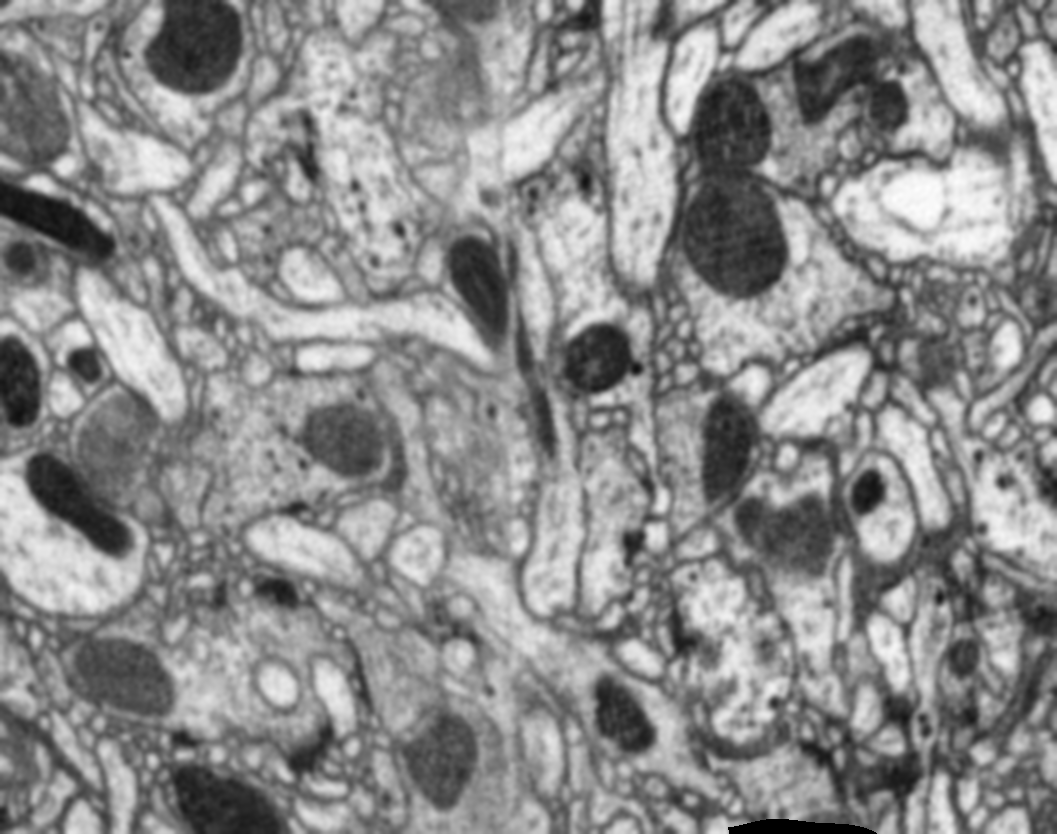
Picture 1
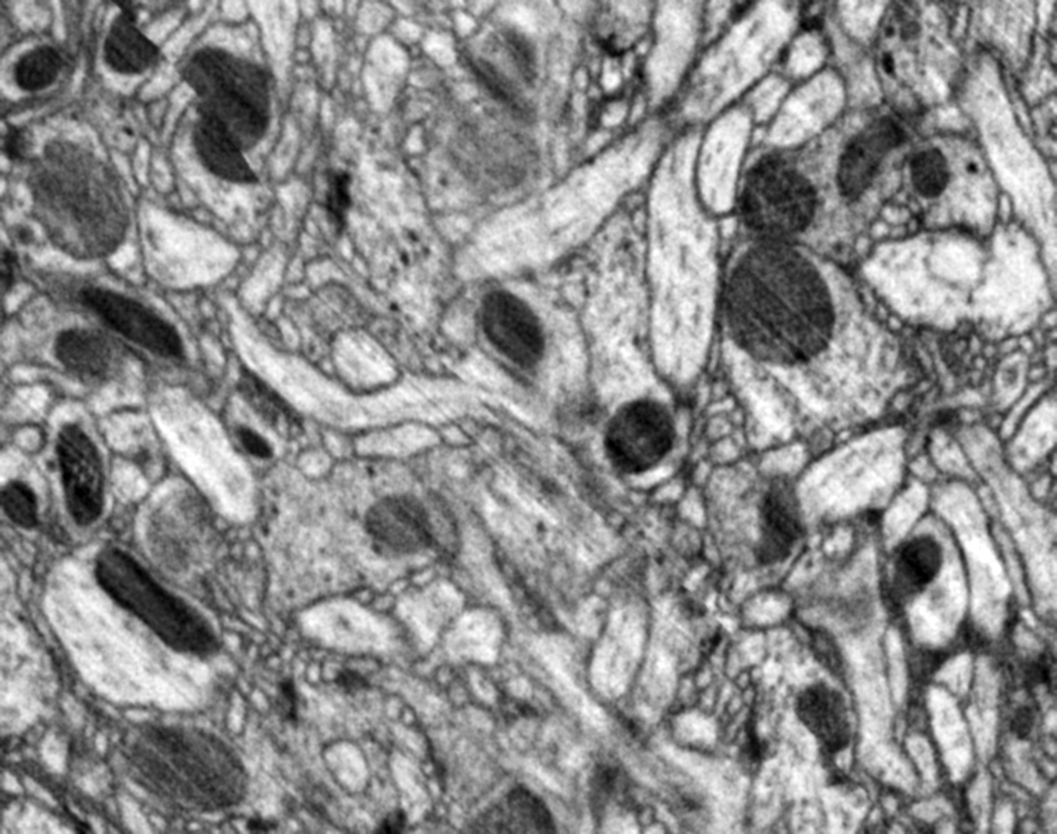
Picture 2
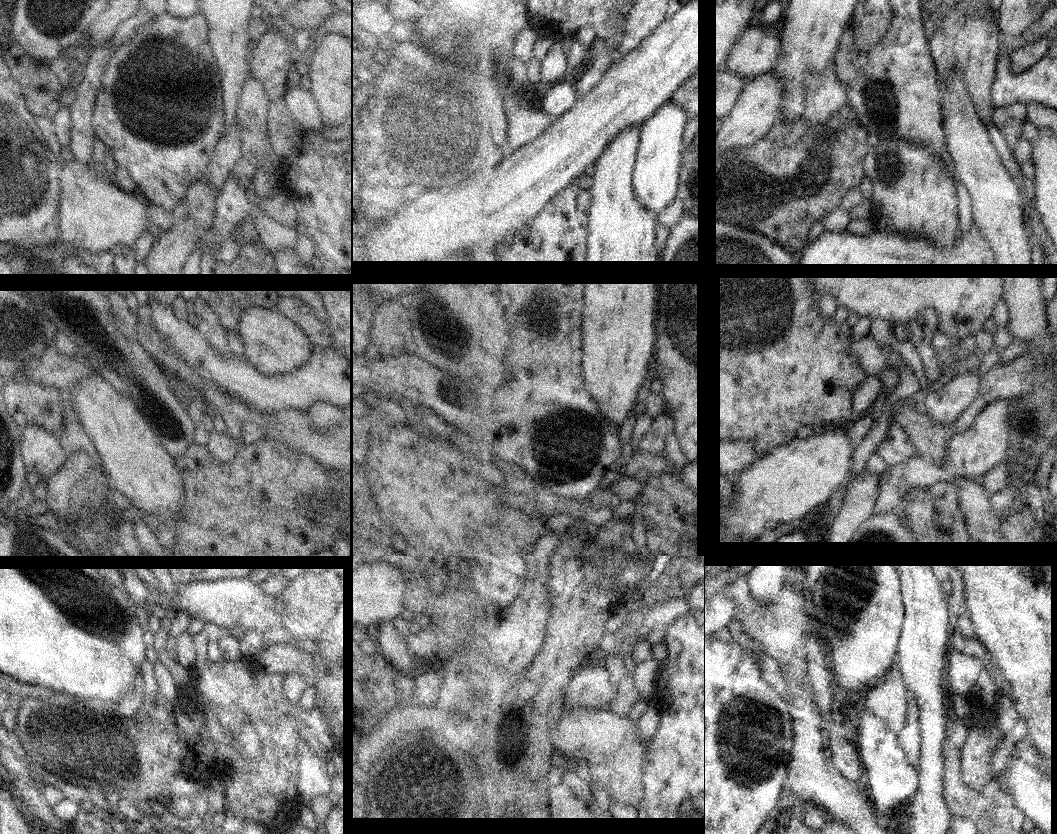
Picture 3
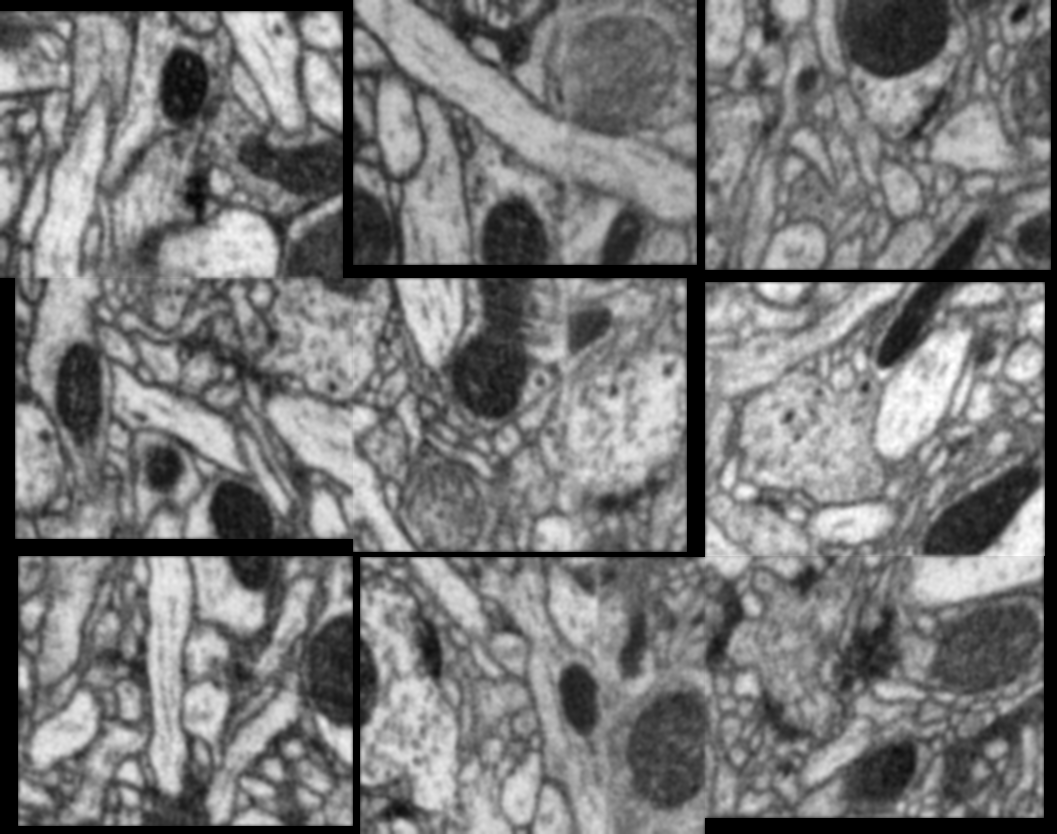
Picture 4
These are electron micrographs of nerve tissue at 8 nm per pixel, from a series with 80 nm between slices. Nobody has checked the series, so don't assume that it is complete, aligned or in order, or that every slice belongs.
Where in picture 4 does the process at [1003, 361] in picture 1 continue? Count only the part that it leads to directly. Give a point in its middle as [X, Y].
[141, 407]

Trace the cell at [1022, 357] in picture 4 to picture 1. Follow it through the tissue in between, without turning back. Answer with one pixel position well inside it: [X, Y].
[65, 400]

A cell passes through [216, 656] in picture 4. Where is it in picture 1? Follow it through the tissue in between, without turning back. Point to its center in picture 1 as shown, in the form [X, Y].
[900, 603]

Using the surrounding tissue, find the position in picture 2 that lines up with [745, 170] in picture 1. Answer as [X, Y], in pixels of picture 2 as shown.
[787, 242]

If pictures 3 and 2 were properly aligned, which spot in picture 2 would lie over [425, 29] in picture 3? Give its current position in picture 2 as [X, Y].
[480, 47]

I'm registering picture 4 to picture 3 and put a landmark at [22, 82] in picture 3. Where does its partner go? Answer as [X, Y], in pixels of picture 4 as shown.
[1035, 7]

